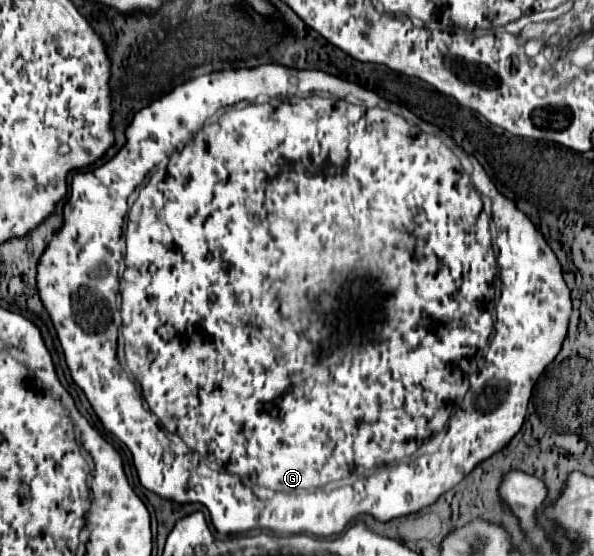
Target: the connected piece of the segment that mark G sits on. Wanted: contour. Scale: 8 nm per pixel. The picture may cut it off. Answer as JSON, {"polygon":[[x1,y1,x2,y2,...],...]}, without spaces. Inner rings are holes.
{"polygon":[[270,63,270,64,267,64,267,65,261,65,261,67,257,67,257,69,237,69,237,71,225,71,225,73,211,73,211,75,205,75,205,77,197,77,197,81,189,81,189,85,177,85,177,87,175,87,175,89,173,89,173,91,171,91,171,93,167,93,167,95,165,95,165,97,161,97,161,101,155,101,155,103,153,103,153,105,149,105,149,107,145,107,145,109,141,109,141,113,137,113,137,117,133,117,133,121,131,121,131,125,129,125,129,127,127,127,127,131,125,131,125,135,127,135,127,137,129,137,129,139,127,139,127,145,125,145,125,147,123,147,123,149,121,149,121,151,119,151,119,153,117,153,117,155,115,155,115,157,113,157,113,159,109,159,109,161,107,161,107,163,103,163,103,165,101,165,101,167,95,167,95,169,91,169,91,171,85,171,85,173,75,173,75,175,73,175,73,181,71,181,71,197,69,197,69,201,67,201,67,203,65,203,65,207,63,207,63,217,65,217,65,221,63,221,63,229,61,229,61,231,59,231,59,233,57,233,57,235,55,235,55,237,53,237,53,239,51,239,51,243,49,243,49,247,47,247,47,249,45,249,45,255,41,255,41,261,39,261,39,267,37,267,37,285,39,285,39,297,41,297,41,301,43,301,43,305,45,305,45,309,47,309,47,311,49,311,49,315,51,315,51,321,53,321,53,327,55,327,55,331,57,331,57,337,59,337,59,343,61,343,61,347,63,347,63,353,65,353,65,359,67,359,67,367,69,367,69,369,71,369,71,377,73,377,73,381,75,381,75,383,77,383,77,385,79,385,79,387,81,387,81,389,83,389,83,393,85,393,85,395,87,395,87,399,89,399,89,403,91,403,91,407,93,407,93,409,95,409,95,413,97,413,97,417,99,417,99,419,101,419,101,423,103,423,103,427,105,427,105,429,107,429,107,431,109,431,109,433,113,433,113,435,115,435,115,437,117,437,117,439,119,439,119,441,123,441,123,443,125,443,125,445,127,445,127,447,129,447,129,451,131,451,131,455,133,455,133,463,135,463,135,469,137,469,137,475,139,475,139,481,141,481,141,485,143,485,143,487,145,487,145,489,149,489,149,491,153,491,153,493,157,493,157,495,159,495,159,497,163,497,163,499,171,499,171,501,177,501,177,503,201,503,201,505,205,505,205,507,207,507,207,509,209,509,209,517,211,517,211,523,213,523,213,527,215,527,215,529,217,529,217,531,219,531,219,533,221,533,221,535,235,535,235,533,245,533,245,531,251,531,251,529,255,529,255,527,257,527,257,517,259,517,259,515,261,515,261,513,263,513,263,527,265,527,265,529,271,529,271,531,275,531,275,533,283,533,283,535,291,535,291,533,311,533,311,535,323,535,323,537,327,537,327,535,337,535,337,533,341,533,341,531,343,531,343,529,345,529,345,525,347,525,347,523,349,523,349,521,351,521,351,519,353,519,353,517,357,517,357,515,365,515,365,513,369,513,369,515,373,515,373,517,375,517,375,519,379,519,379,521,391,521,391,519,395,519,395,517,403,517,403,515,409,515,409,513,415,513,415,511,419,511,419,509,423,509,423,507,427,507,427,505,431,505,431,503,435,503,435,501,437,501,437,497,439,497,439,495,443,495,443,493,445,493,445,491,449,491,449,489,451,489,451,487,455,487,455,485,457,485,457,483,459,483,459,481,461,481,461,479,463,479,463,477,465,477,465,475,469,475,469,473,471,473,471,471,473,471,473,469,475,469,475,467,477,467,477,465,479,465,479,463,481,463,481,461,485,461,485,459,489,459,489,457,491,457,491,455,493,455,493,453,497,453,497,451,499,451,499,449,503,449,503,447,505,447,505,445,507,445,507,443,509,443,509,441,511,441,511,439,513,439,513,435,515,435,515,433,517,433,517,431,519,431,519,429,521,429,521,425,523,425,523,419,525,419,525,413,527,413,527,403,529,403,529,397,531,397,531,391,533,391,533,385,535,385,535,381,537,381,537,379,539,379,539,375,541,375,541,373,543,373,543,371,545,371,545,367,547,367,547,365,549,365,549,363,551,363,551,361,553,361,553,359,555,359,555,357,557,357,557,353,559,353,559,349,561,349,561,343,563,343,563,339,565,339,565,335,567,335,567,323,569,323,569,309,571,309,571,299,569,299,569,289,567,289,567,285,565,285,565,281,563,281,563,273,561,273,561,265,559,265,559,261,557,261,557,257,553,257,553,251,551,251,551,249,549,249,549,245,547,245,547,243,545,243,545,239,543,239,543,237,541,237,541,233,537,233,537,229,535,229,535,225,533,225,533,223,531,223,531,221,529,221,529,219,527,219,527,217,525,217,525,215,523,215,523,213,521,213,521,211,519,211,519,209,517,209,517,207,515,207,515,205,513,205,513,203,509,203,509,201,507,201,507,199,505,199,505,197,501,197,501,193,499,193,499,191,498,191,498,190,497,190,497,189,495,189,495,185,493,185,493,183,491,183,491,179,490,179,490,178,489,178,489,176,488,176,488,175,485,175,485,171,484,171,484,169,483,169,483,168,482,168,482,167,481,167,481,165,480,165,480,164,478,164,478,163,477,163,477,164,475,164,475,165,474,165,474,170,473,170,473,173,472,173,472,175,471,175,471,179,469,179,469,175,465,175,465,171,463,171,463,169,461,169,461,165,459,165,459,159,457,159,457,157,456,157,456,155,458,155,458,152,457,152,457,150,458,150,458,147,459,147,459,146,457,146,457,145,456,145,456,144,455,144,455,142,454,142,454,140,453,140,453,139,452,139,452,138,451,138,451,137,450,137,450,136,449,136,449,135,447,135,447,134,446,134,446,133,445,133,445,132,444,132,444,131,443,131,443,130,441,130,441,129,439,129,439,128,438,128,438,127,437,127,437,126,435,126,435,125,433,125,433,124,431,124,431,123,428,123,428,122,426,122,426,121,425,121,425,122,421,122,421,125,423,125,423,126,424,126,424,123,425,123,425,131,421,131,421,128,420,128,420,127,419,127,419,126,418,126,418,125,413,125,413,124,411,124,411,123,410,123,410,122,408,122,408,121,407,121,407,120,406,120,406,119,403,119,403,117,402,117,402,116,401,116,401,110,402,110,402,108,403,108,403,107,402,107,402,106,401,106,401,105,398,105,398,104,396,104,396,103,392,103,392,102,389,102,389,101,387,101,387,100,386,100,386,99,384,99,384,98,382,98,382,97,380,97,380,96,379,96,379,95,378,95,378,94,377,94,377,93,376,93,376,92,374,92,374,91,371,91,371,90,368,90,368,89,367,89,367,91,369,91,369,93,373,93,373,95,375,95,375,105,377,105,377,107,371,107,371,109,369,109,369,107,365,107,365,105,355,105,355,103,347,103,347,101,345,101,345,97,347,97,347,95,349,95,349,89,353,89,353,85,358,85,358,84,356,84,356,83,353,83,353,82,350,82,350,81,347,81,347,80,346,80,346,79,343,79,343,78,341,78,341,77,337,77,337,76,335,76,335,75,331,75,331,74,329,74,329,73,326,73,326,72,323,72,323,71,318,71,318,70,309,70,309,69,306,69,306,70,298,70,298,69,292,69,292,68,289,68,289,67,283,67,283,65,275,65,275,64,274,64,274,63],[219,107,233,107,233,109,225,109,225,113,221,113,221,115,219,115,219,117,215,117,215,115,213,115,213,111,217,111,217,109,219,109],[195,133,197,133,197,137,193,137,193,141,189,141,189,145,185,145,185,147,183,147,183,149,181,149,181,151,177,151,177,145,181,145,181,141,185,141,185,139,187,139,187,137,189,137,189,135,195,135],[165,157,169,157,169,163,167,163,167,167,163,167,163,169,159,169,159,171,155,171,155,173,153,173,153,175,151,175,151,179,149,179,149,183,147,183,147,185,145,185,145,187,141,187,141,191,139,191,139,199,137,199,137,201,135,201,135,205,133,205,133,207,131,207,131,208,130,208,130,210,129,210,129,206,128,206,128,203,127,203,127,200,128,200,128,197,129,197,129,193,133,193,133,189,135,189,135,187,137,187,137,185,141,185,141,183,143,183,143,179,145,179,145,177,147,177,147,175,148,175,148,174,149,174,149,173,150,173,150,172,151,172,151,169,153,169,153,167,155,167,155,165,157,165,157,163,159,163,159,161,163,161,163,159,165,159],[473,187,475,187,475,189,477,189,477,191,479,191,479,193,481,193,481,195,485,195,485,197,489,197,489,199,491,199,491,211,493,211,493,223,495,223,495,227,497,227,497,263,495,263,495,253,493,253,493,243,491,243,491,235,489,235,489,217,487,217,487,215,481,215,481,211,483,211,483,205,481,205,481,197,479,197,479,193,477,193,477,191,475,191,475,189,473,189],[126,215,127,215,127,216,128,216,128,222,127,222,127,224,129,224,129,225,128,225,128,227,127,227,127,230,126,230,126,232,125,232,125,240,126,240,126,254,125,254,125,256,124,256,124,261,125,261,125,265,127,265,127,269,125,269,125,273,123,273,123,283,121,283,121,297,123,297,123,303,121,303,121,317,123,317,123,337,125,337,125,357,127,357,127,369,129,369,129,371,131,371,131,375,133,375,133,377,135,377,135,381,137,381,137,383,139,383,139,385,141,385,141,389,143,389,143,397,145,397,145,401,147,401,147,403,149,403,149,409,151,409,151,411,153,411,153,413,155,413,155,415,157,415,157,417,159,417,159,421,161,421,161,423,163,423,163,427,165,427,165,429,167,429,167,431,169,431,169,433,175,433,175,435,177,435,177,437,179,437,179,439,181,439,181,441,183,441,183,443,181,443,181,441,179,441,179,443,173,443,173,441,169,441,169,439,167,439,167,435,165,435,165,431,163,431,163,429,161,429,161,423,159,423,159,421,157,421,157,417,153,417,153,413,151,413,151,411,145,411,145,409,143,409,143,405,141,405,141,395,139,395,139,393,137,393,137,389,135,389,135,383,133,383,133,381,131,381,131,379,129,379,129,375,127,375,127,371,125,371,125,369,123,369,123,367,121,367,121,363,119,363,119,359,117,359,117,329,119,329,119,327,121,327,121,317,119,317,119,309,117,309,117,305,115,305,115,297,117,297,117,293,119,293,119,275,117,275,117,269,119,269,119,239,121,239,121,236,122,236,122,233,123,233,123,227,124,227,124,225,125,225,125,218,126,218],[497,265,499,265,499,273,501,273,501,277,499,277,499,279,501,279,501,299,499,299,499,303,497,303,497,321,495,321,495,327,493,327,493,313,495,313,495,287,493,287,493,281,495,281,495,273,497,273],[487,337,489,337,489,349,487,349,487,353,485,353,485,357,483,357,483,363,481,363,481,367,479,367,479,365,477,365,477,367,475,367,475,369,473,369,473,371,475,371,475,375,473,375,473,381,469,381,469,369,471,369,471,361,473,361,473,359,475,359,475,355,479,355,479,353,481,353,481,349,483,349,483,347,485,347,485,343,487,343],[301,379,303,379,303,381,305,381,305,385,307,385,307,389,305,389,305,387,301,387,301,385,299,385,299,383,301,383],[445,425,447,425,447,431,445,431,445,435,443,435,443,437,441,437,441,443,439,443,439,447,437,447,437,449,435,449,435,451,425,451,425,453,423,453,423,455,415,455,415,451,417,451,417,449,419,449,419,445,421,445,421,443,425,443,425,441,429,441,429,437,431,437,431,435,433,435,433,433,439,433,439,431,443,431,443,429,445,429],[367,469,373,469,373,473,371,473,371,475,369,475,369,477,363,477,363,473,365,473,365,471,367,471],[353,475,359,475,359,479,357,479,357,481,353,481,353,483,351,483,351,485,345,485,345,487,337,487,337,489,329,489,329,491,319,491,319,489,321,489,321,487,323,487,323,485,327,485,327,483,331,483,331,481,339,481,339,479,345,479,345,477,353,477]]}

